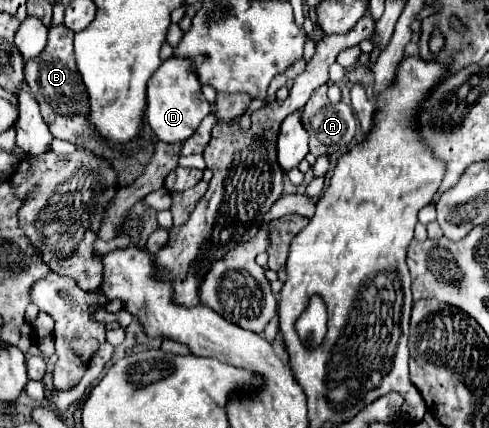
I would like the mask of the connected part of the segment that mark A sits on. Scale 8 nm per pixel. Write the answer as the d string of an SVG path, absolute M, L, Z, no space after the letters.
M328 85L318 87L312 93L312 97L308 99L308 103L304 105L304 123L306 123L306 129L310 133L310 153L314 157L342 151L344 147L350 145L350 141L354 139L354 131L356 131L356 119L354 119L350 105L346 105L342 101L336 105L330 103L326 97L326 91L328 91Z

